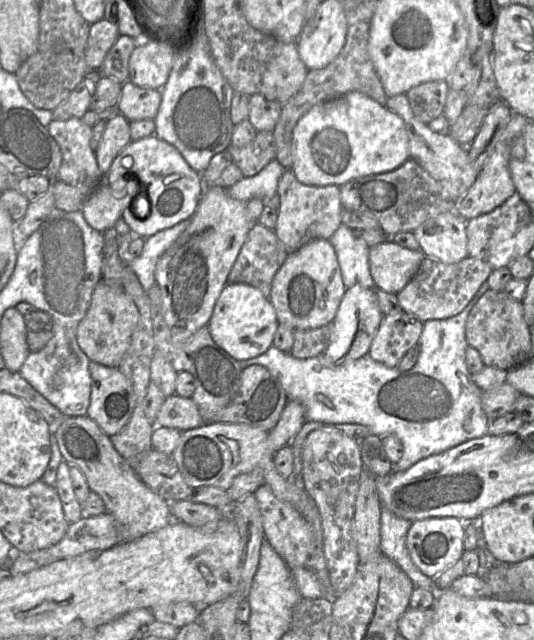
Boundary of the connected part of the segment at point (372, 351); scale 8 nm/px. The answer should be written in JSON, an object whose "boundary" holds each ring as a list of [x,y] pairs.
{"boundary":[[[404,310],[383,316],[371,343],[368,356],[392,368],[418,344],[424,323]]]}

